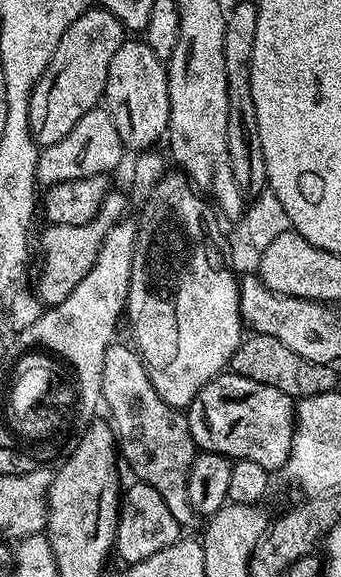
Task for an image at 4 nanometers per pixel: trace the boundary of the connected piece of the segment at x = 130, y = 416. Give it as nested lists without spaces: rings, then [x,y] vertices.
[[[114,344],[107,348],[103,356],[101,398],[109,409],[107,418],[119,443],[120,457],[124,465],[126,462],[133,469],[132,477],[151,484],[151,488],[163,496],[177,523],[189,528],[195,521],[195,515],[187,500],[187,480],[199,450],[193,444],[188,417],[178,407],[167,405],[159,392],[155,392],[141,355],[132,345]]]

